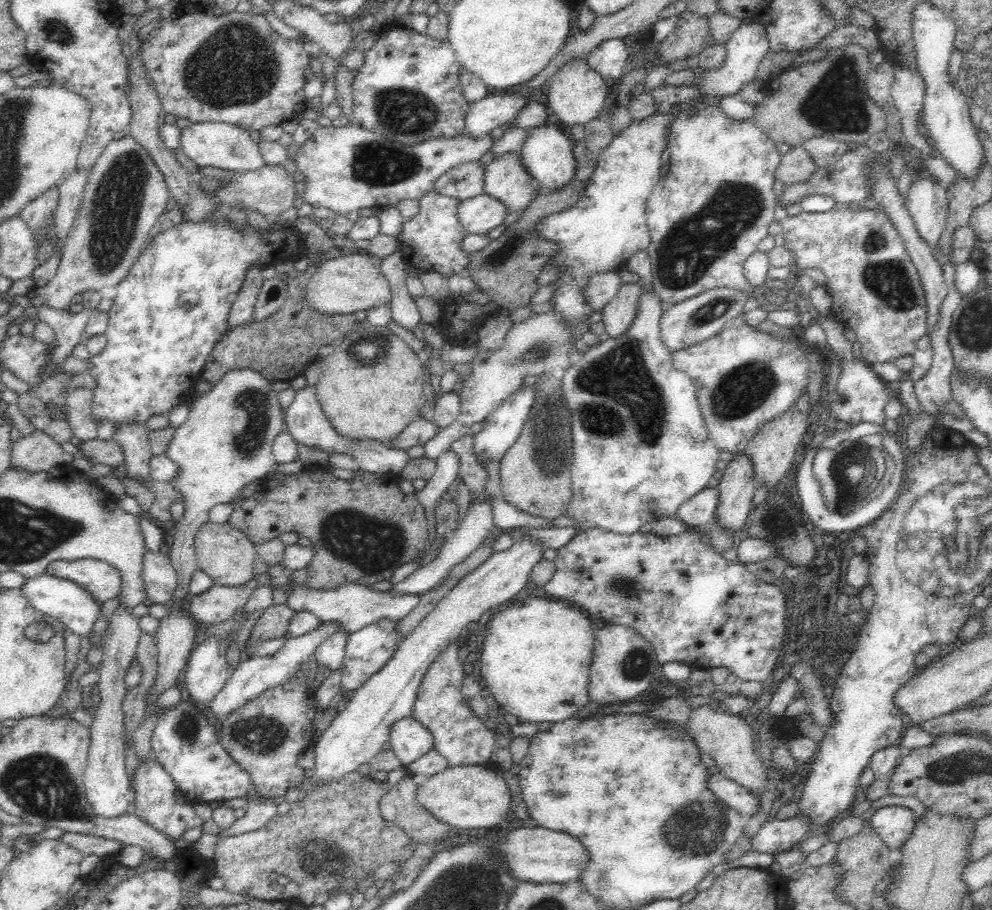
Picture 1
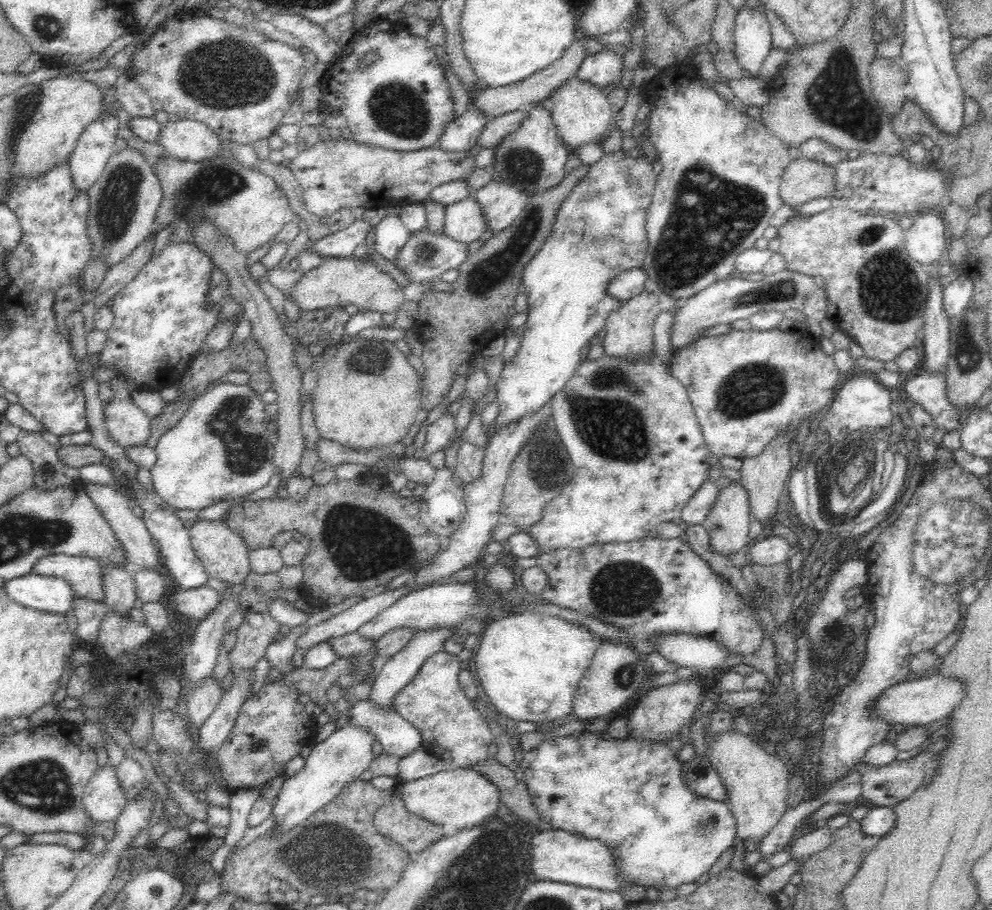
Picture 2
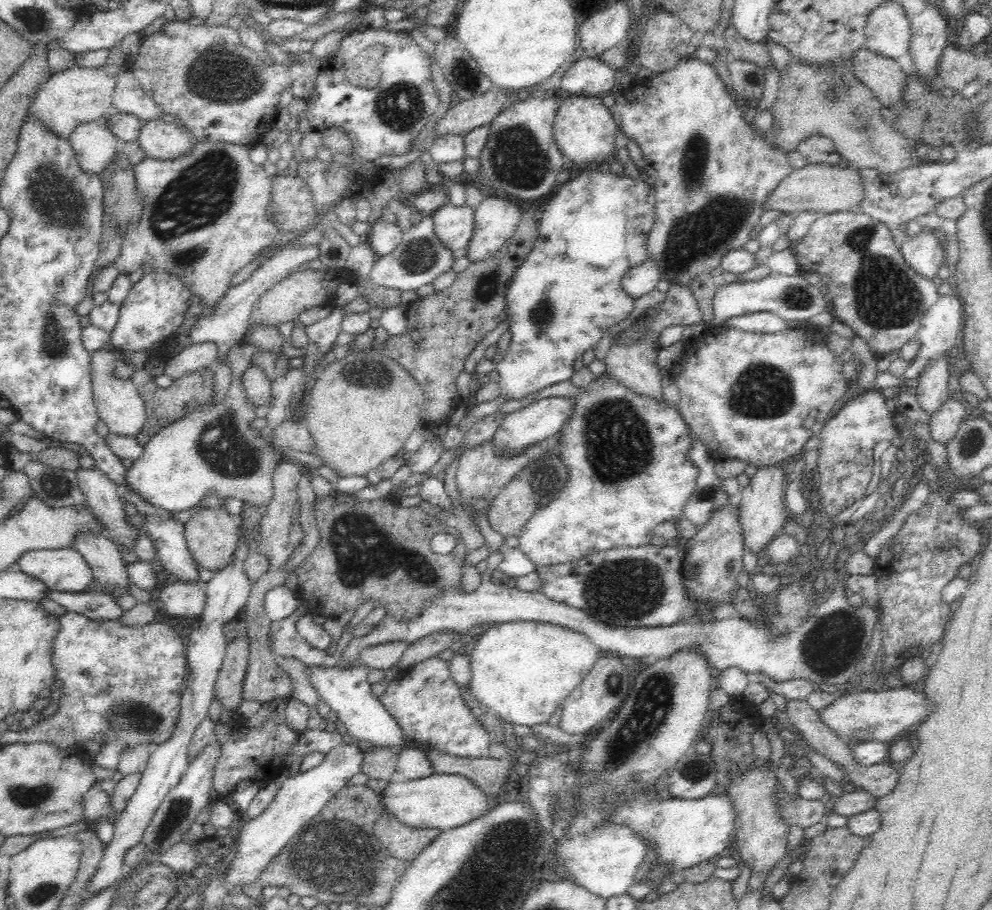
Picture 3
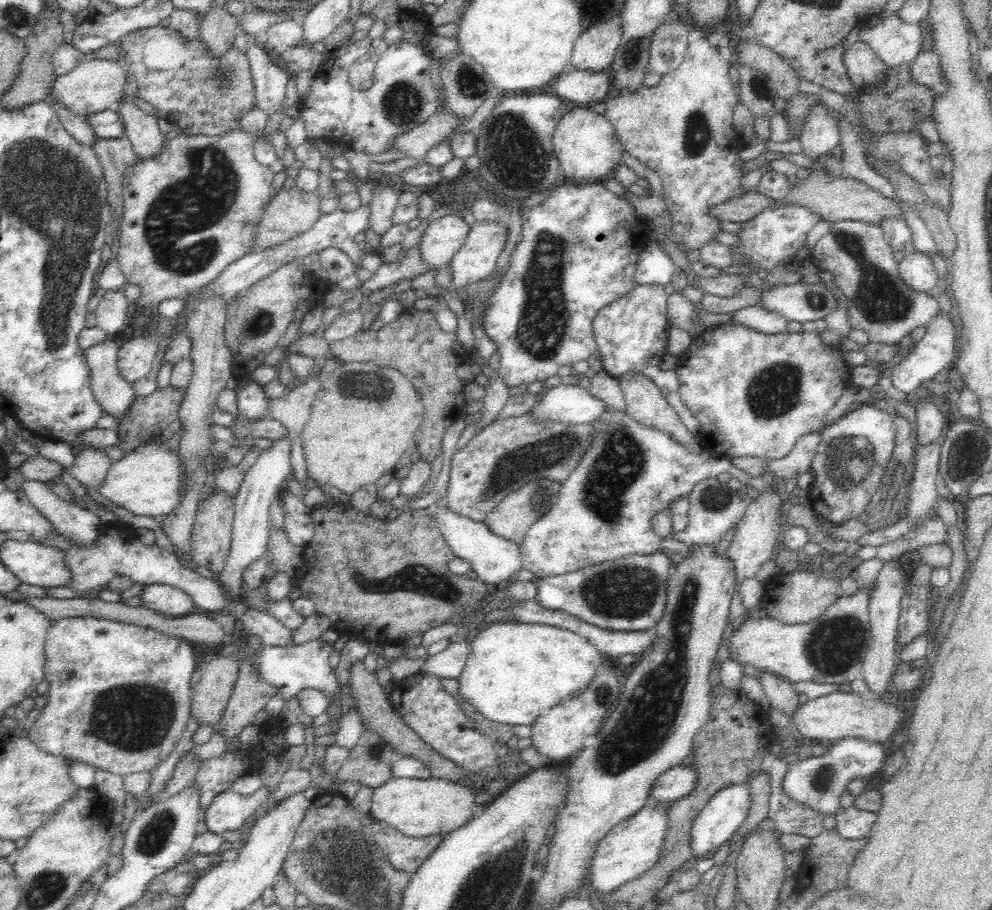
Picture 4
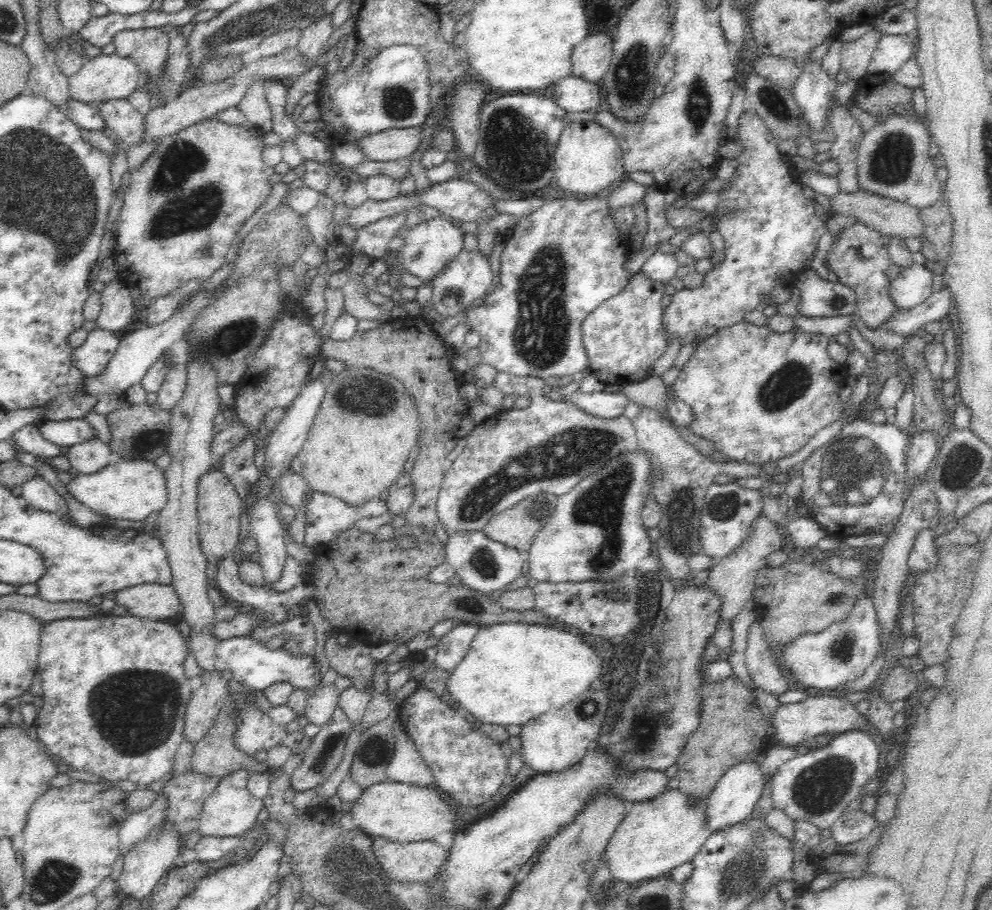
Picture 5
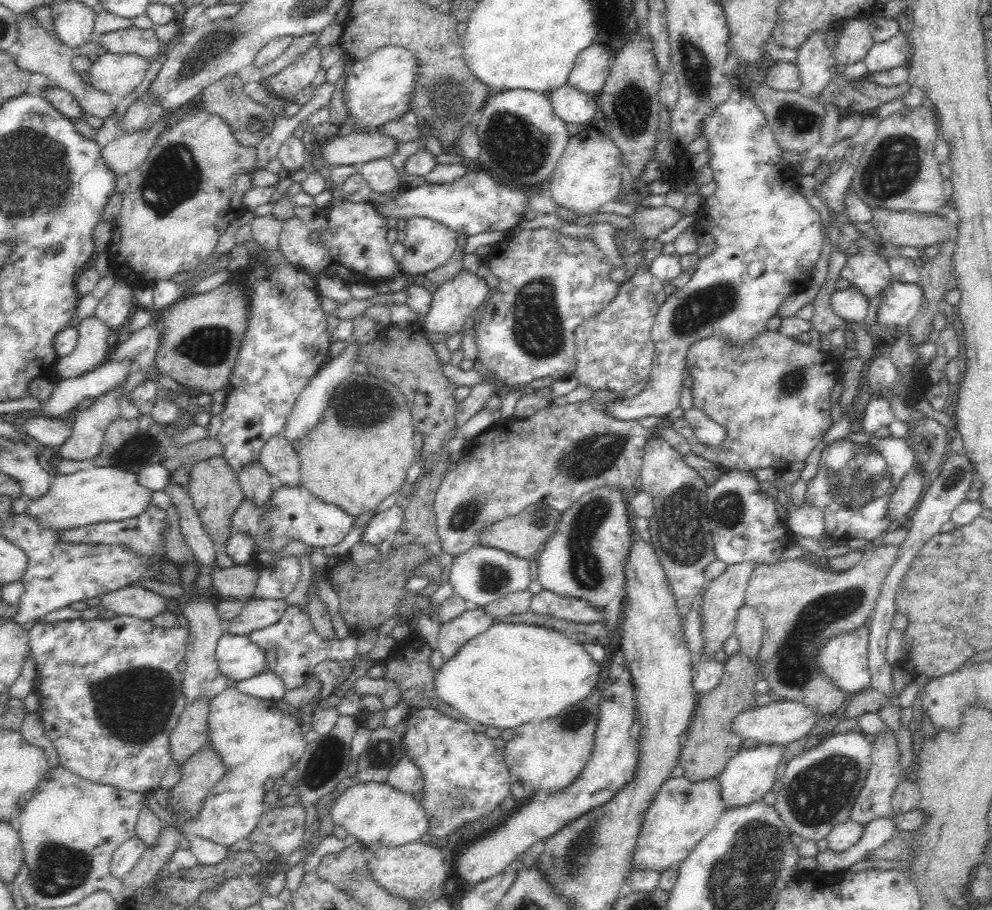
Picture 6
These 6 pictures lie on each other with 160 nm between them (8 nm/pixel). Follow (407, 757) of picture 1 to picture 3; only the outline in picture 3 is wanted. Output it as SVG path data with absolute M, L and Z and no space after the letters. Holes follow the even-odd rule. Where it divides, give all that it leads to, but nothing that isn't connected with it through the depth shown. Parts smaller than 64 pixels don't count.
M312 664L306 666L306 675L310 685L318 691L319 698L334 710L338 718L338 726L356 740L367 740L373 745L392 747L395 751L404 746L405 732L396 719L384 708L379 697L371 690L368 680L369 666L365 664L344 669L340 666L322 666Z

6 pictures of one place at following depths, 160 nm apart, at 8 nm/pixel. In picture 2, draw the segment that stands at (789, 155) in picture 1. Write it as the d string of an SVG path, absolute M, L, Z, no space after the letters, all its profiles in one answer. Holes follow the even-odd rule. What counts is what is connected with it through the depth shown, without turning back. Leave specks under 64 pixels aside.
M808 158L793 160L781 176L779 195L784 205L793 210L820 197L836 202L837 179L835 166Z

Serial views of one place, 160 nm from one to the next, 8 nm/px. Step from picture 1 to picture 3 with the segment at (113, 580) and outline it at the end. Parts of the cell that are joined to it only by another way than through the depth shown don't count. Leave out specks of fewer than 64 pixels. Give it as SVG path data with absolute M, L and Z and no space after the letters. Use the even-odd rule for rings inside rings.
M72 547L28 550L20 554L14 567L62 592L83 593L95 580L84 557Z

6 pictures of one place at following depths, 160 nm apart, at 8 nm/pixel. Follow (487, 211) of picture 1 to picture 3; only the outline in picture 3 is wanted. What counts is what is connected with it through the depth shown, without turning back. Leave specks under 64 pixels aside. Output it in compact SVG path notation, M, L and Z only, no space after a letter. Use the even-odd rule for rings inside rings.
M449 203L432 212L434 233L436 233L440 243L452 250L452 252L461 248L466 249L474 230L474 212L475 210L468 205L458 208L458 206L452 206Z

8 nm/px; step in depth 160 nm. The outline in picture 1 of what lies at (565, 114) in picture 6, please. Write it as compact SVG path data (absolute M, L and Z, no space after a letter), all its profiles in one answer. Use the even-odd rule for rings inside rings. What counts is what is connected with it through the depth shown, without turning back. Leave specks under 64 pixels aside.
M622 39L601 42L587 56L587 64L604 80L622 79L629 68L629 55Z

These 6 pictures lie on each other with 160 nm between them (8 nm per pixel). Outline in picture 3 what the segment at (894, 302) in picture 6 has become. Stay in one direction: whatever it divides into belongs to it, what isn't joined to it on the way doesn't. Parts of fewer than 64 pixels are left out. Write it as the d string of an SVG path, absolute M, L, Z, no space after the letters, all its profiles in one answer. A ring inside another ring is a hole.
M923 228L918 236L901 245L901 253L908 266L920 277L937 280L937 272L944 262L944 247L940 234Z

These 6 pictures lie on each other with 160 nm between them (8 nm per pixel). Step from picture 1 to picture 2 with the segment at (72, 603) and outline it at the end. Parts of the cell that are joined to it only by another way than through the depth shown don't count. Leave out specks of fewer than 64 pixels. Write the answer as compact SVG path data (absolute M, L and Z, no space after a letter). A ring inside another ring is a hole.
M32 572L6 580L4 591L14 602L24 606L63 615L72 612L72 589L63 578L37 575Z

